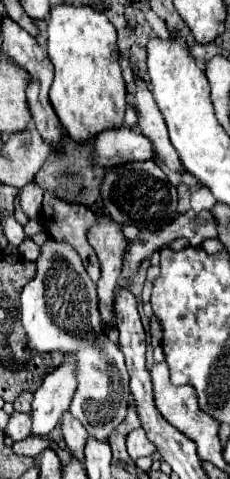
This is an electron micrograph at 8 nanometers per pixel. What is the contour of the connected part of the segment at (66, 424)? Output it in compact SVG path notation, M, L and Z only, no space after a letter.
M64 411L62 415L62 433L64 433L64 441L68 445L68 449L80 459L84 461L84 443L86 443L86 429L84 425L80 425L80 421L76 421L70 411Z

